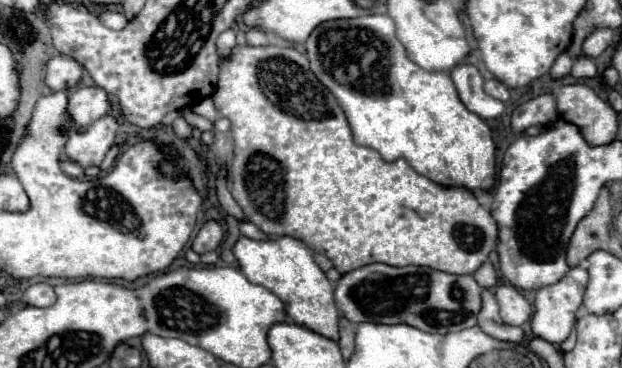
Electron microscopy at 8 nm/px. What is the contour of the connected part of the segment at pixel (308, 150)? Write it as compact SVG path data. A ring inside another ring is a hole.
M236 46L234 54L230 60L222 60L220 62L220 76L218 76L218 84L216 84L216 92L212 94L212 100L216 104L216 110L228 118L232 122L232 136L234 136L234 164L232 164L232 196L238 202L238 206L244 210L246 218L256 224L264 234L280 238L280 236L292 236L296 240L302 240L308 248L312 248L314 252L324 252L332 264L336 266L336 270L340 274L346 274L350 270L356 270L364 264L372 264L372 262L382 262L382 264L392 264L392 266L408 266L408 264L416 264L416 266L428 266L428 268L436 268L442 272L450 272L450 274L474 274L490 256L490 252L496 248L498 244L498 224L492 218L492 214L482 208L478 204L478 200L474 198L472 192L464 190L464 188L442 188L434 182L430 182L428 178L424 178L422 174L414 172L412 166L406 160L396 160L396 162L384 162L382 156L366 146L358 146L352 140L352 130L348 126L348 120L344 116L344 110L340 108L338 100L332 96L332 92L328 92L328 88L324 88L324 84L320 84L320 80L316 80L314 72L310 70L308 58L304 54L300 54L296 48L292 46ZM264 154L268 160L264 162L256 162L254 156Z

